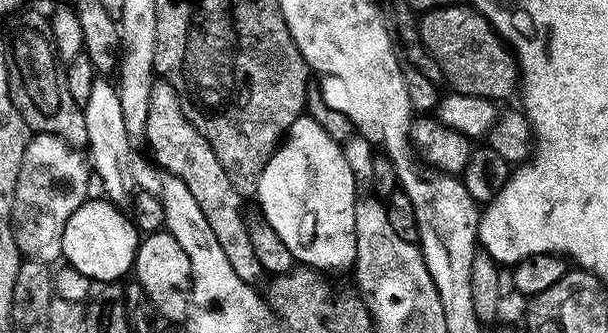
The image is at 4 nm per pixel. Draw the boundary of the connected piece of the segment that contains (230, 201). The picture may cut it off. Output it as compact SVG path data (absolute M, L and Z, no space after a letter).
M155 83L152 90L145 139L150 140L155 154L162 159L163 166L167 168L165 171L180 178L192 192L192 198L200 202L200 210L204 210L204 218L208 218L208 226L212 226L220 246L224 246L224 254L228 254L228 262L232 262L232 270L236 270L238 277L246 284L257 285L257 280L263 278L264 271L253 250L248 216L242 213L243 197L232 186L212 146L184 114L182 100L168 83Z

